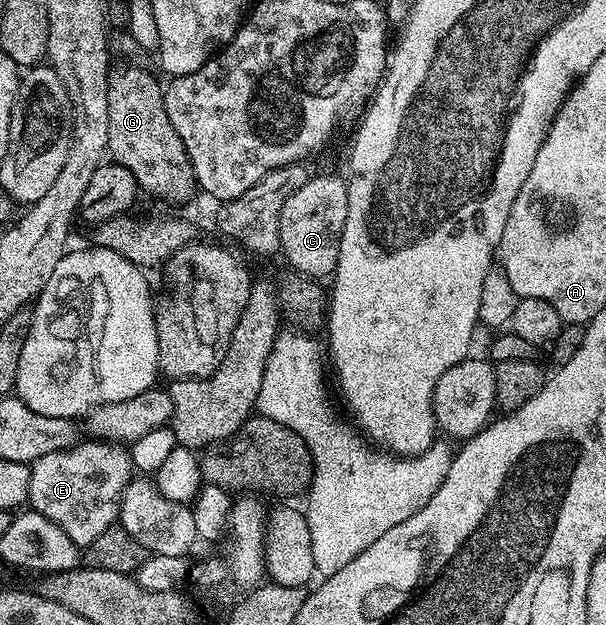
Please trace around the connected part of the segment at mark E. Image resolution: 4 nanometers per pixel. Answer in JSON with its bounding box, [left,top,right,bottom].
[29,440,134,547]

